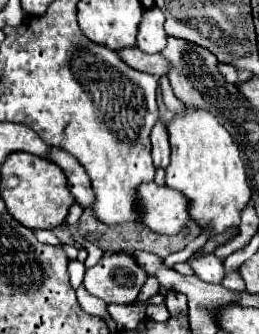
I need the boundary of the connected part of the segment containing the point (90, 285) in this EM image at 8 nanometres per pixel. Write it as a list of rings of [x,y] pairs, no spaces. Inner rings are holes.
[[[116,252],[116,256],[102,256],[94,268],[86,270],[84,286],[106,304],[130,304],[138,298],[146,278],[148,274],[132,256]]]

